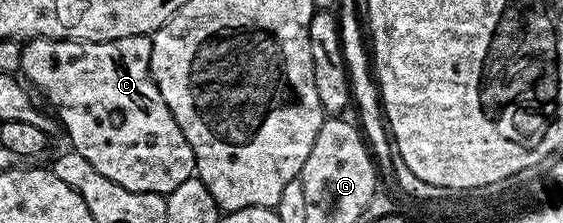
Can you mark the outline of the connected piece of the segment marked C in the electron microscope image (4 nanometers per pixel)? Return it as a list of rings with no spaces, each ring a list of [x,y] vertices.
[[[36,36],[20,45],[19,72],[34,89],[37,87],[39,91],[45,92],[57,107],[60,127],[63,132],[65,128],[69,135],[73,143],[70,144],[72,151],[83,154],[83,158],[87,158],[87,162],[91,162],[91,166],[95,166],[103,178],[119,182],[119,186],[126,190],[154,192],[166,197],[171,190],[175,190],[175,186],[194,179],[197,163],[191,142],[183,138],[179,122],[171,114],[167,102],[163,102],[163,94],[153,80],[149,69],[152,45],[149,36],[115,38],[107,42],[52,40],[46,36]]]

